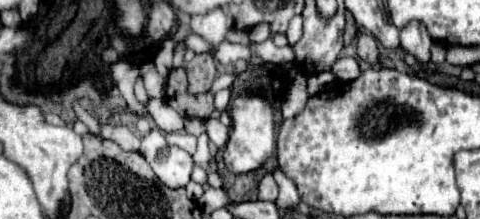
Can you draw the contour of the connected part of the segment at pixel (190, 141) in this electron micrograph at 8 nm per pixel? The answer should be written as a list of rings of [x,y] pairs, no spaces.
[[[173,133],[167,136],[170,145],[175,145],[186,150],[190,155],[194,155],[197,149],[197,137],[183,133]]]

